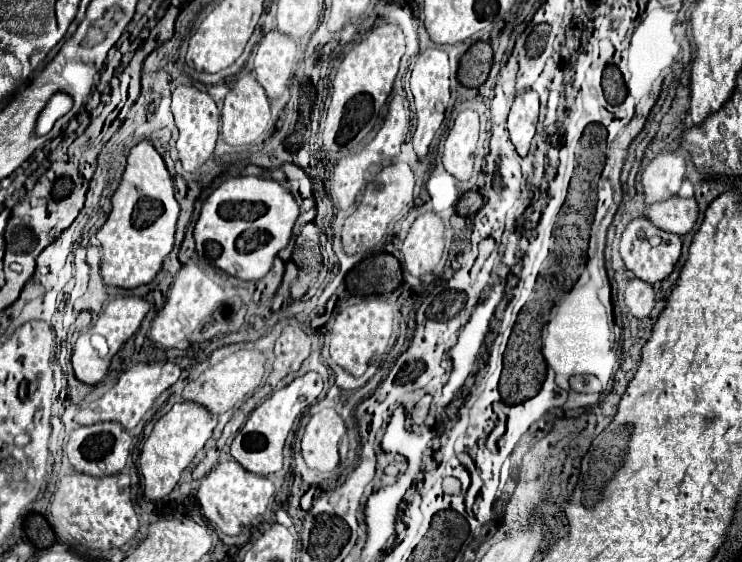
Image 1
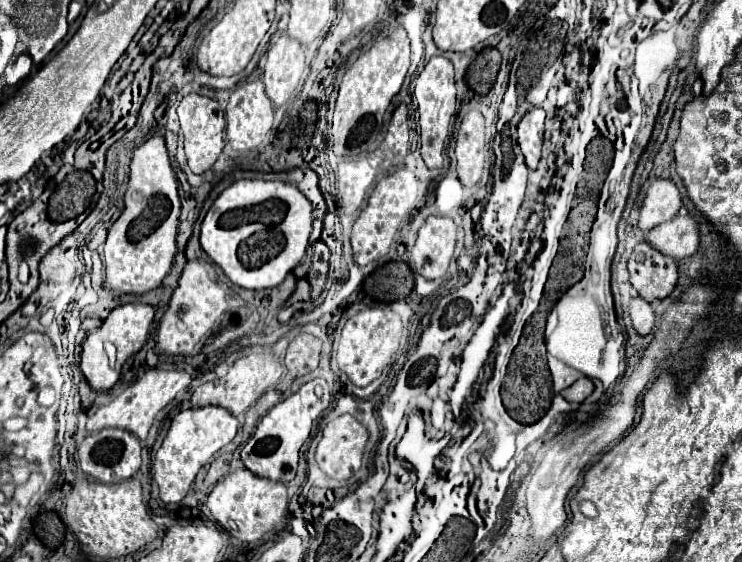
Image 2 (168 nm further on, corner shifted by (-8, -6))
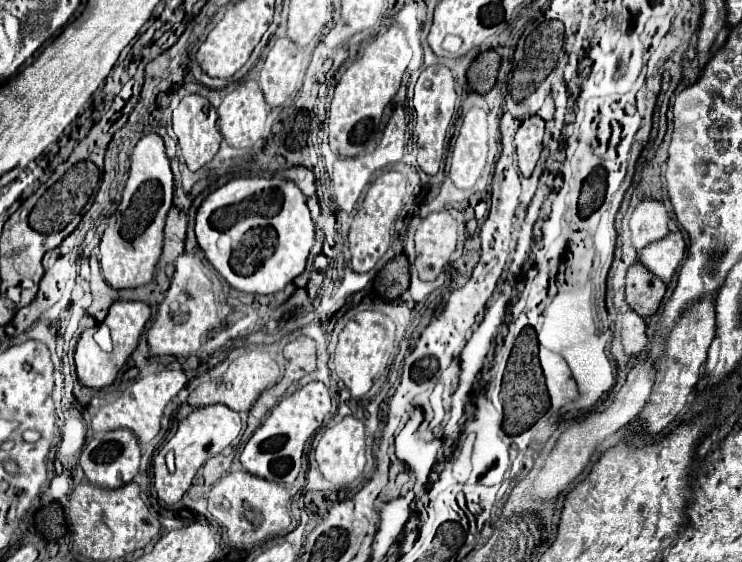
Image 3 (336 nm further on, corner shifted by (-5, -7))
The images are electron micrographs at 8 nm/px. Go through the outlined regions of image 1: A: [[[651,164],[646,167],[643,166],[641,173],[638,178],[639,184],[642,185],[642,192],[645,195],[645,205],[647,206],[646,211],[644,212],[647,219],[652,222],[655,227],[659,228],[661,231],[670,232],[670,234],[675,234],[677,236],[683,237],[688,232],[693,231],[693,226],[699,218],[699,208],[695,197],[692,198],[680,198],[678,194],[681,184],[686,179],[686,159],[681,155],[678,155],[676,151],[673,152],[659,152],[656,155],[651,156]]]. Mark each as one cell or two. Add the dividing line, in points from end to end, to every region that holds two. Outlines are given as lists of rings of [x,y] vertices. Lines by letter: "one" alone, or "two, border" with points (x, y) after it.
A: two, border (676, 195), (672, 195), (663, 201), (652, 203), (647, 207)

